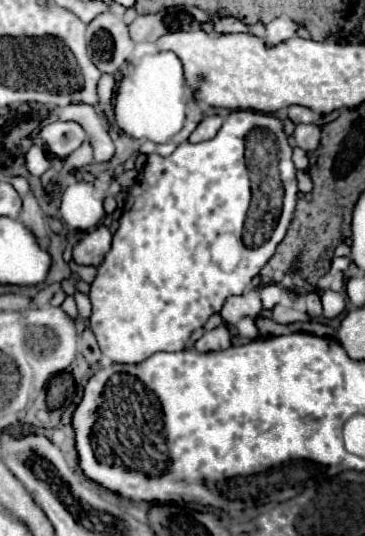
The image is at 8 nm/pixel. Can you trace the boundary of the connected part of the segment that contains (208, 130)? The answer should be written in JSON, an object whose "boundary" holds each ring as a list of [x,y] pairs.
{"boundary":[[[207,115],[207,117],[199,123],[199,127],[191,133],[189,141],[191,141],[191,143],[209,141],[209,139],[215,137],[215,133],[221,129],[221,123],[223,123],[223,119],[221,119],[219,115]]]}

